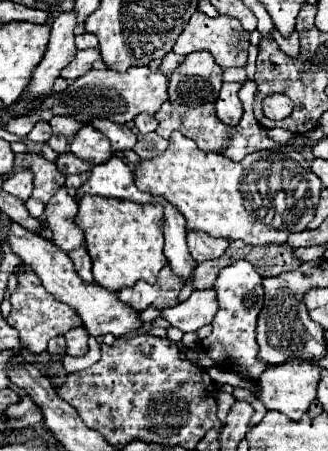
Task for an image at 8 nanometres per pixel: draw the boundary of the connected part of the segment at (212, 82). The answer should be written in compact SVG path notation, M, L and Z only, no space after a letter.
M207 51L189 53L185 61L169 77L169 99L195 107L199 103L215 103L223 69Z

